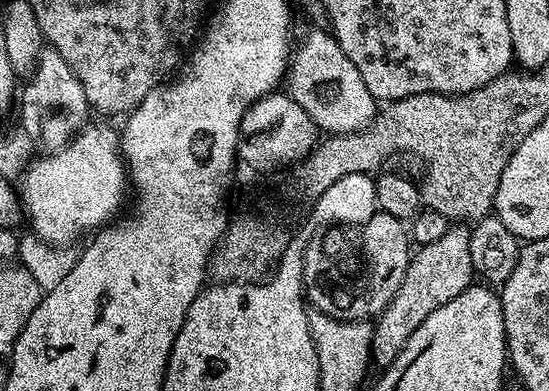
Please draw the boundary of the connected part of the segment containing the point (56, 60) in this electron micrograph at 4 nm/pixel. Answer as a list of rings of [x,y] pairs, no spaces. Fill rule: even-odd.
[[[48,47],[42,48],[33,76],[28,78],[24,85],[25,90],[22,88],[19,93],[19,105],[21,101],[19,125],[33,139],[38,150],[62,149],[90,120],[91,110],[87,103],[87,95],[79,79],[75,79],[75,73],[67,67],[67,61],[59,55],[59,51]]]

